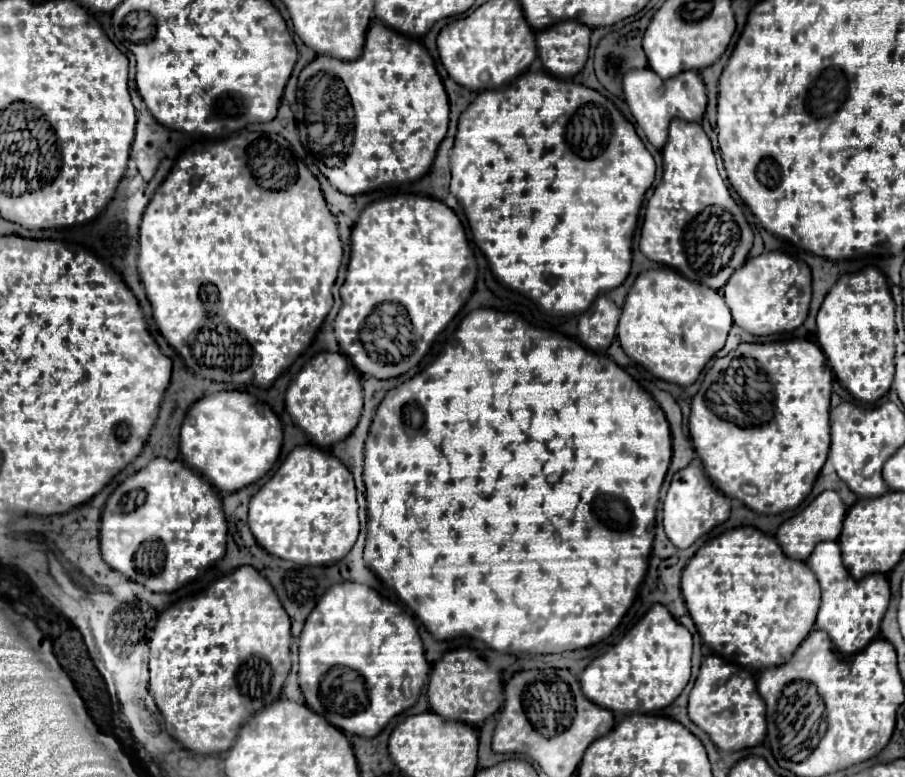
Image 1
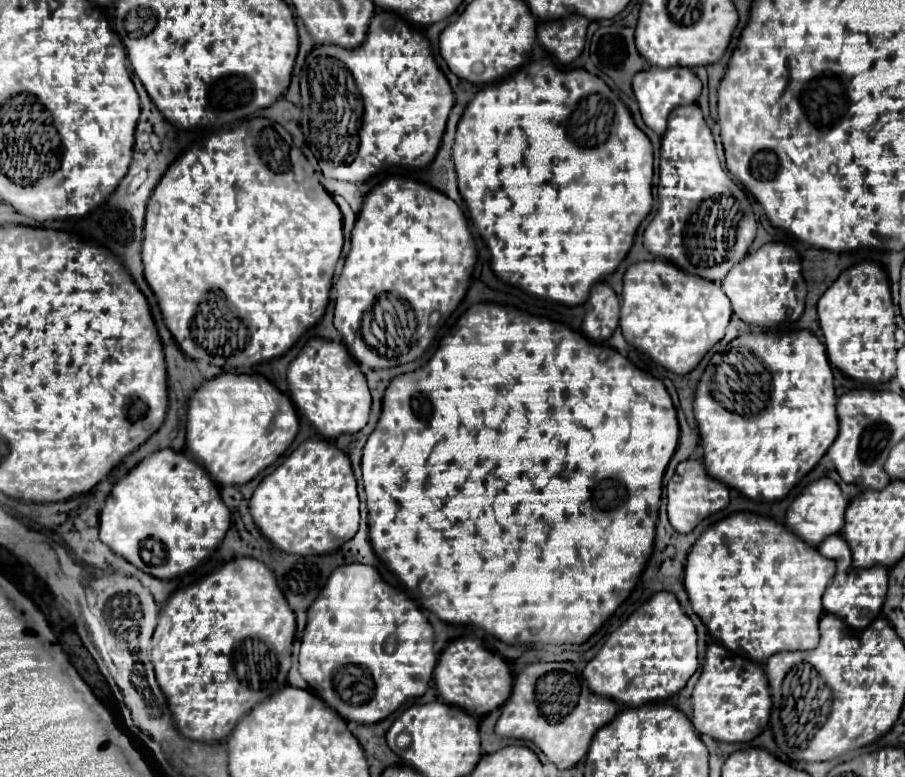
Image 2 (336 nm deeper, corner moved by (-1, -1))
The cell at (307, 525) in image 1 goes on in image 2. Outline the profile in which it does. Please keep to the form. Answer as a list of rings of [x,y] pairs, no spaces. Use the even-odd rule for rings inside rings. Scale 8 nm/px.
[[[308,439],[280,467],[262,479],[250,499],[250,513],[260,531],[282,551],[296,555],[330,553],[358,531],[358,493],[350,459],[334,443]]]

